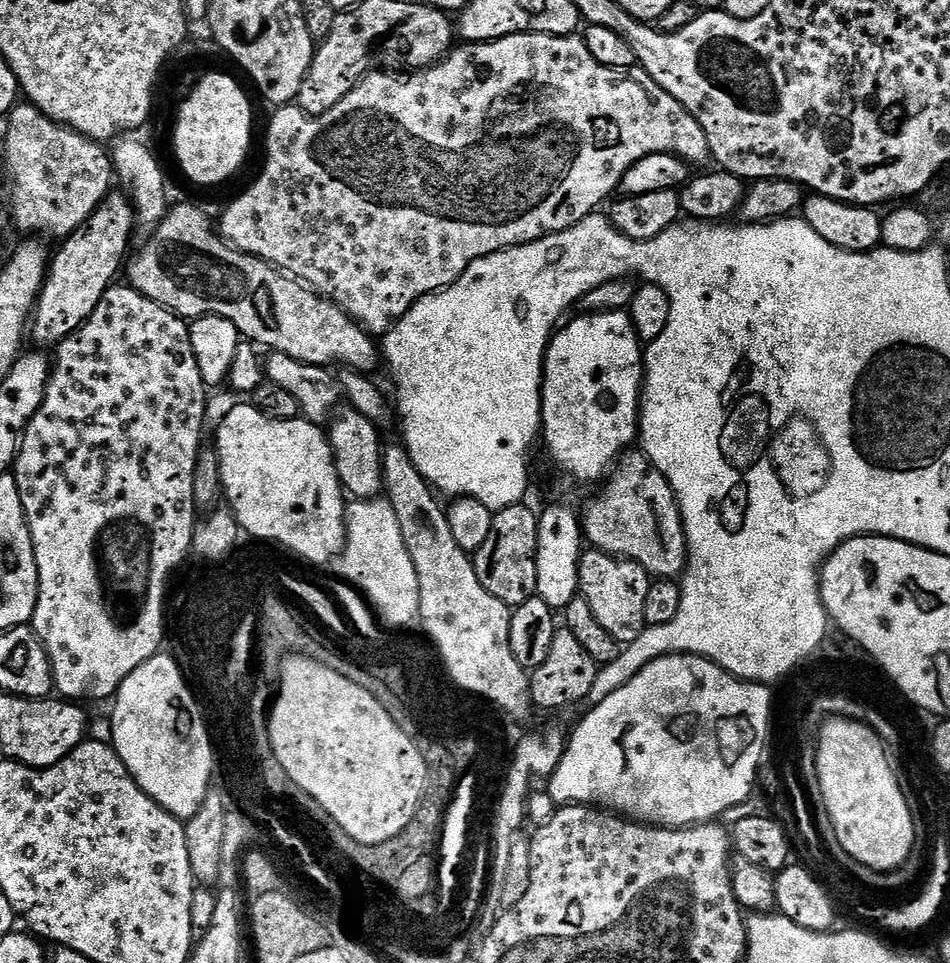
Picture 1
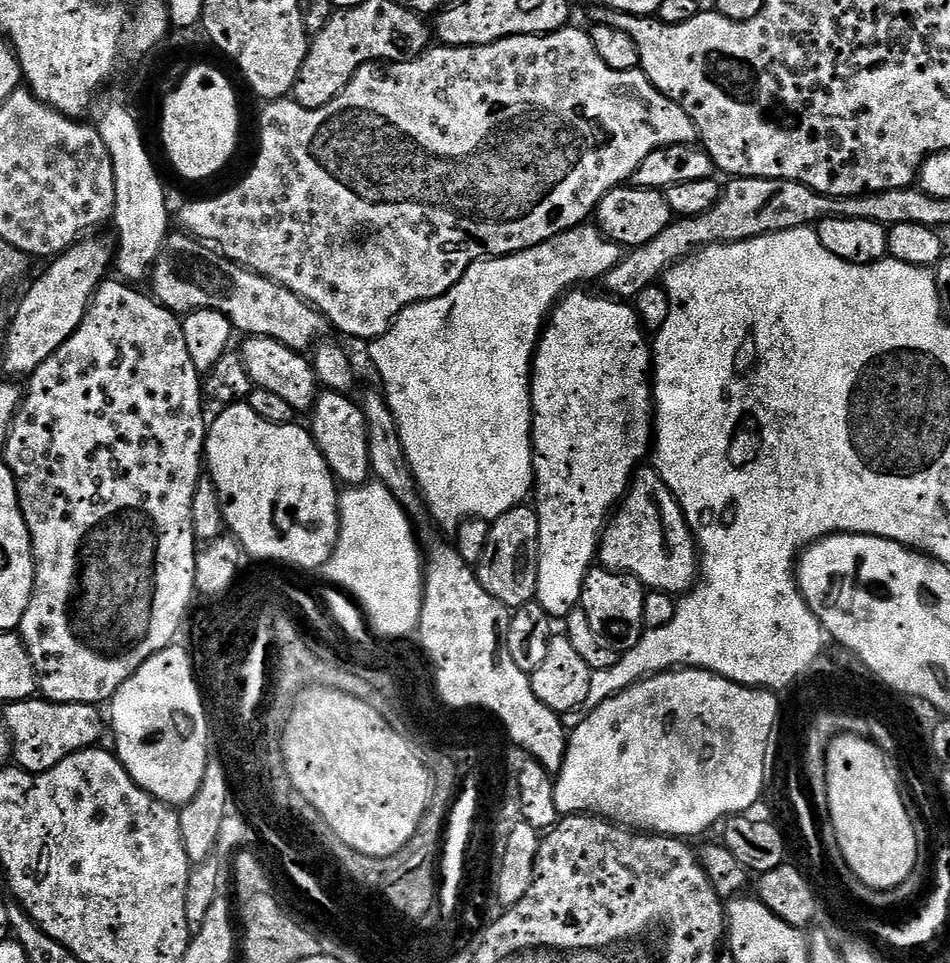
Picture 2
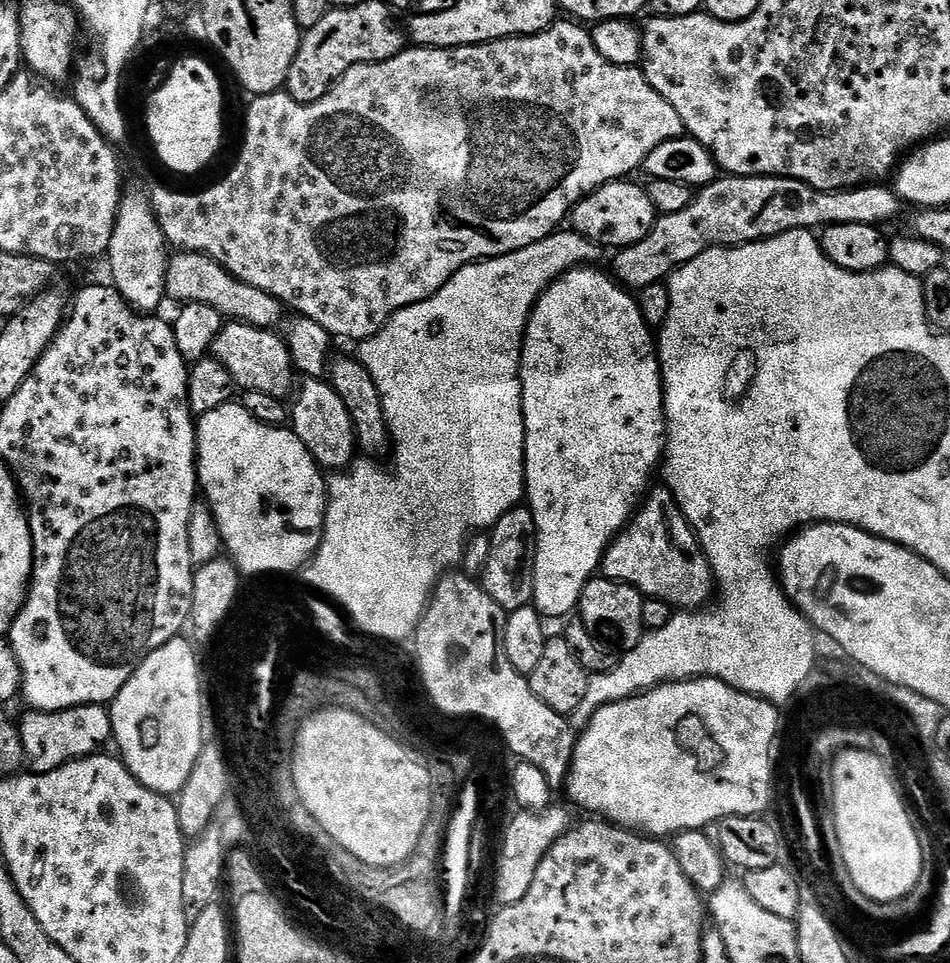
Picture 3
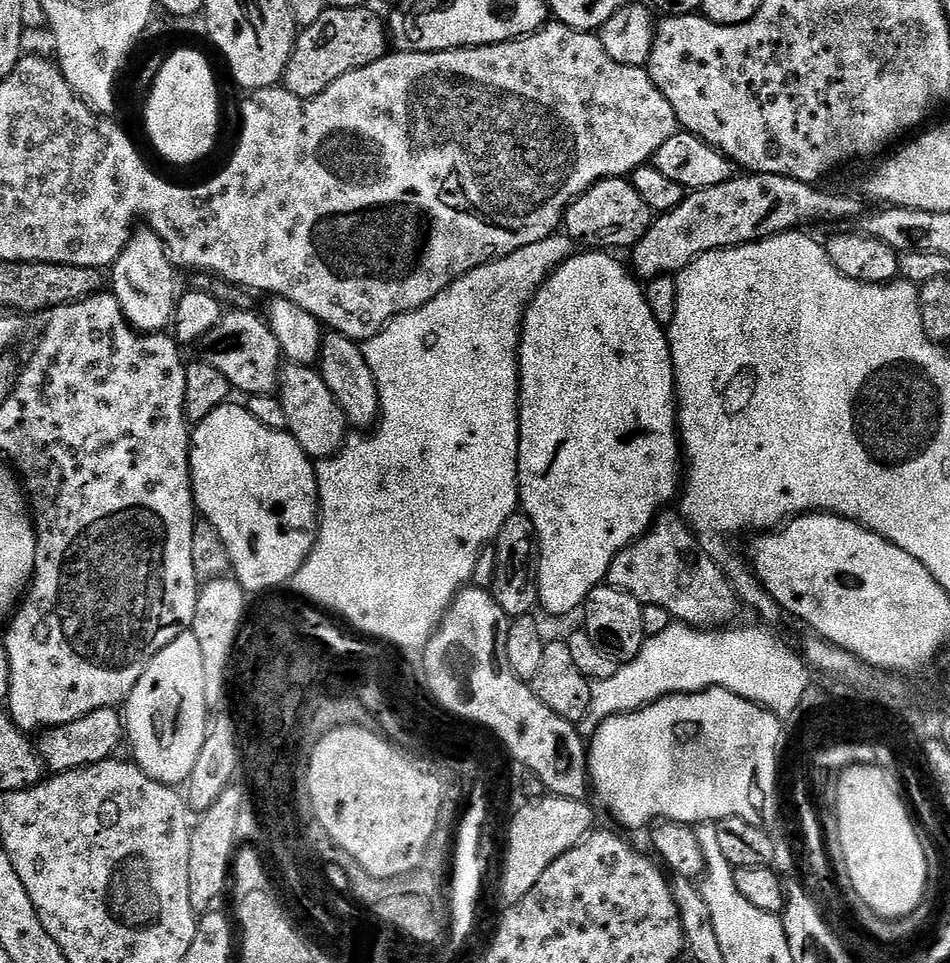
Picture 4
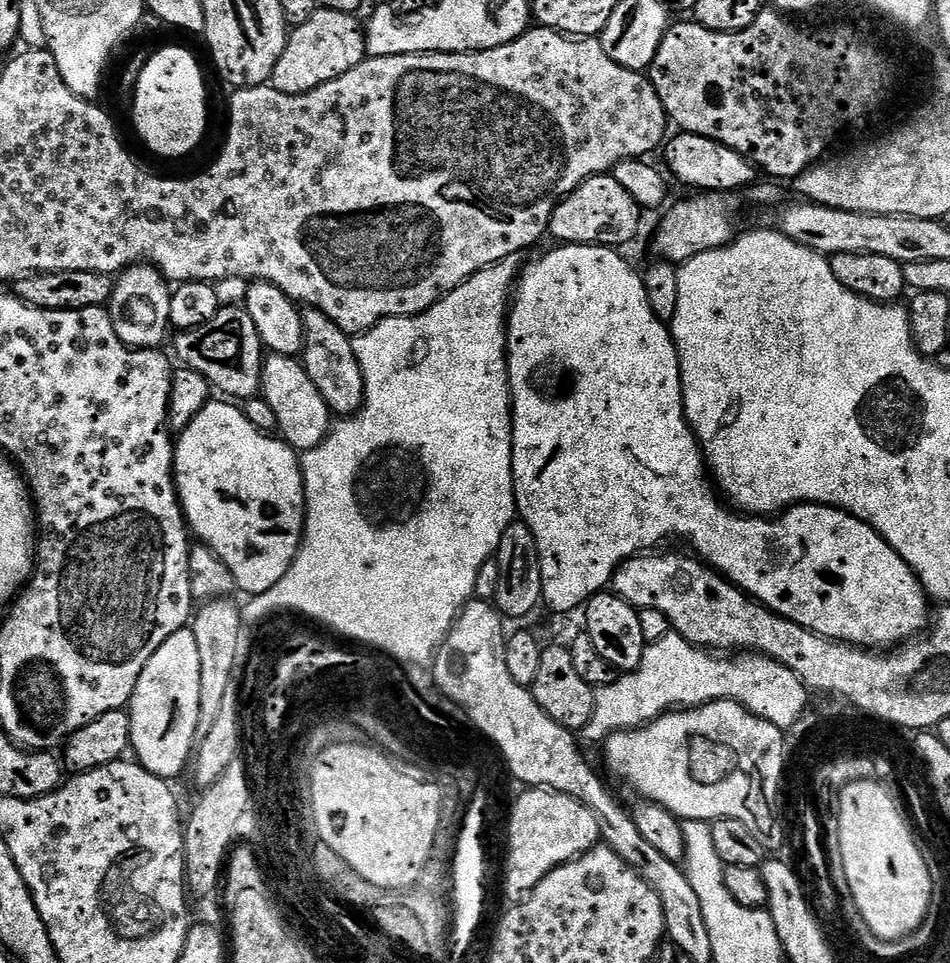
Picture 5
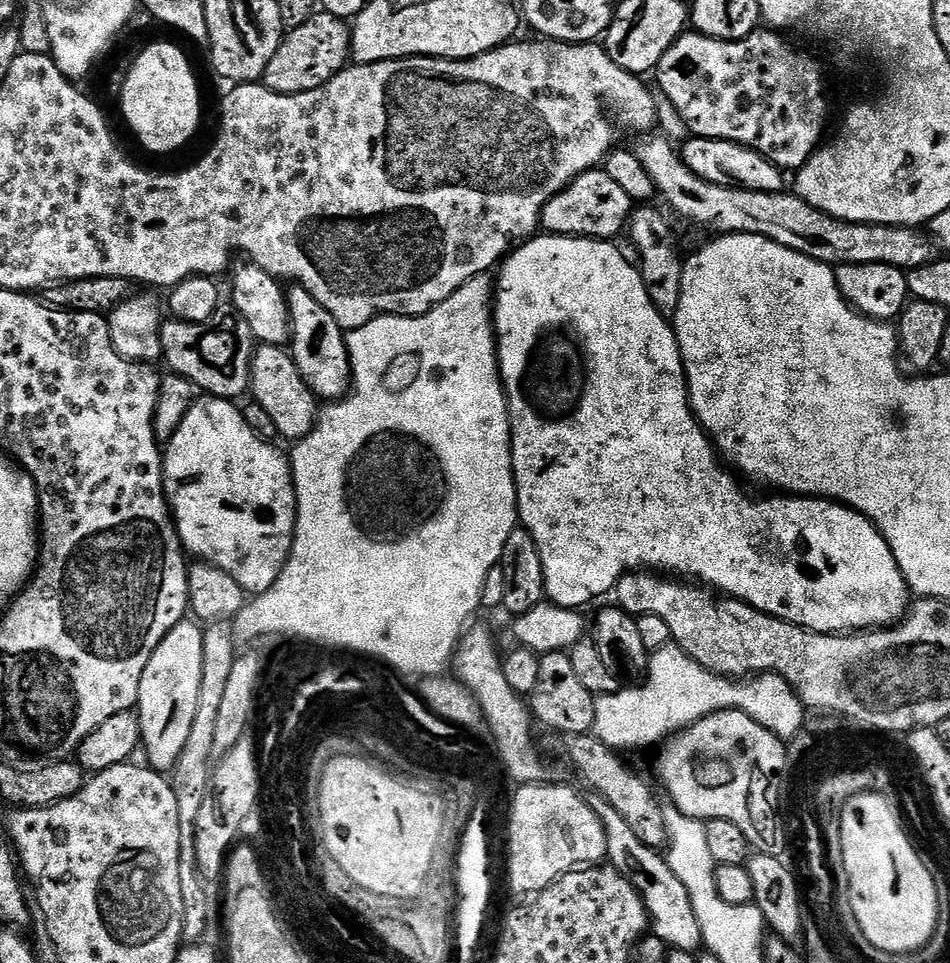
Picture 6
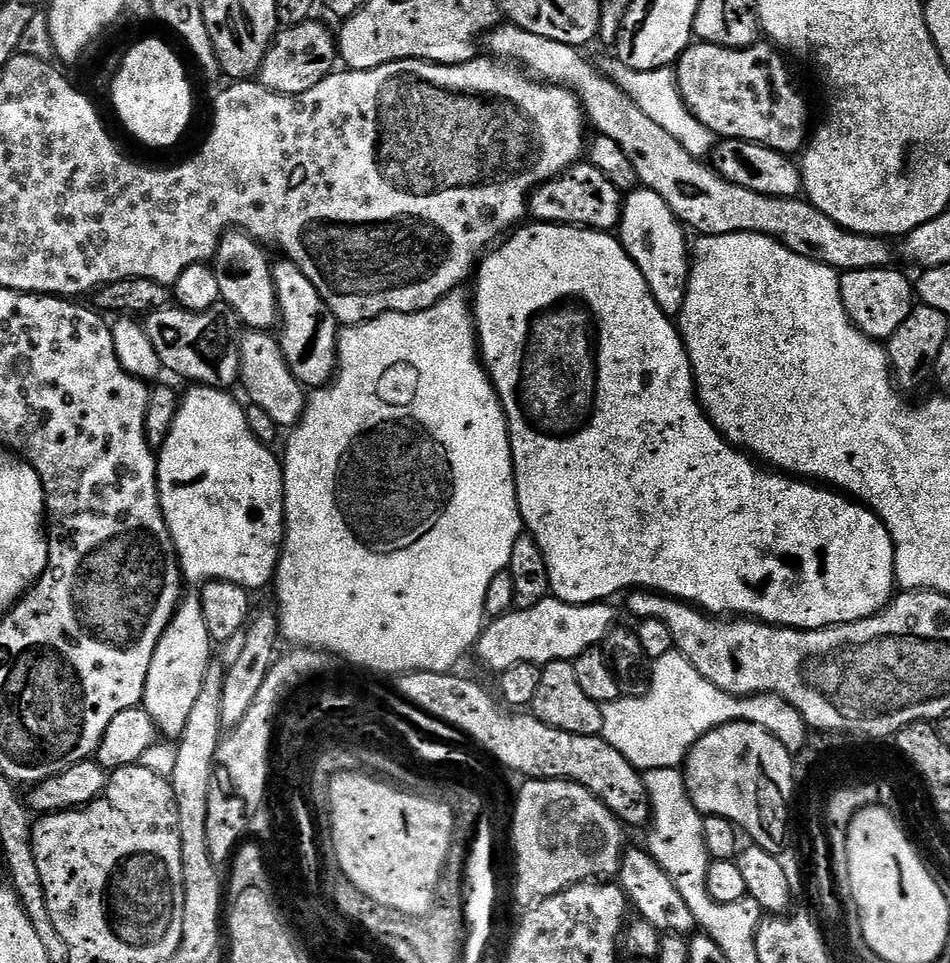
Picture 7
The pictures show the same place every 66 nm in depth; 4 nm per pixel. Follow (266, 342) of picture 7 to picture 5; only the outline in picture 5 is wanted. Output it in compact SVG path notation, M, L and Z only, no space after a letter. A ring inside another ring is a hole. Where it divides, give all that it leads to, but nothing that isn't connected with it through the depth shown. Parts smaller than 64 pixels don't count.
M265 355L259 395L270 402L274 415L278 417L279 435L297 453L314 450L314 446L328 437L334 423L334 413L326 406L326 398L318 394L318 386L310 382L310 374L306 374L303 363L297 357Z

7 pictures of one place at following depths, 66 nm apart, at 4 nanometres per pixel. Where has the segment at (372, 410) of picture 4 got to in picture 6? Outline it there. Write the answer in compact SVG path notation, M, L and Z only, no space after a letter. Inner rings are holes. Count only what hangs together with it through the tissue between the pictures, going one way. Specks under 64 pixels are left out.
M289 287L286 295L292 323L290 355L294 366L298 366L298 374L302 374L302 382L306 382L321 401L341 400L352 386L352 363L345 328L338 326L338 322L334 322L334 314L330 314L330 310L326 310L326 306L322 306L322 302L318 302L318 298L311 296L305 288Z

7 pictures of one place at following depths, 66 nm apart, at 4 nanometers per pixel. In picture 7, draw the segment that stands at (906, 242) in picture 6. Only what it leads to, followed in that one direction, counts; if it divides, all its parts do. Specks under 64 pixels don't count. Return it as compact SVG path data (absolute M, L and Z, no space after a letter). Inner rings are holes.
M501 22L488 33L486 43L493 57L500 62L508 62L519 66L523 71L531 74L535 79L544 81L545 84L557 84L563 88L570 88L580 99L580 104L584 108L584 115L587 123L596 127L595 131L601 136L611 138L613 142L618 142L622 150L634 165L637 181L646 188L649 188L684 225L685 229L696 231L700 236L725 236L735 232L757 232L763 236L773 236L794 254L802 254L811 260L817 260L820 264L825 264L836 269L837 273L843 274L850 270L866 270L867 268L886 268L893 263L892 248L887 239L879 236L867 236L846 230L834 222L834 218L826 218L822 210L818 210L814 205L809 204L807 199L797 198L787 200L777 196L767 196L758 194L754 190L746 190L746 186L738 186L726 178L722 178L716 173L711 163L705 162L699 156L691 156L667 130L662 130L658 122L646 118L644 111L621 90L610 77L604 75L595 63L591 64L583 55L581 49L571 48L568 44L554 42L542 38L538 34L530 34L530 30L522 30L517 24L511 22Z

